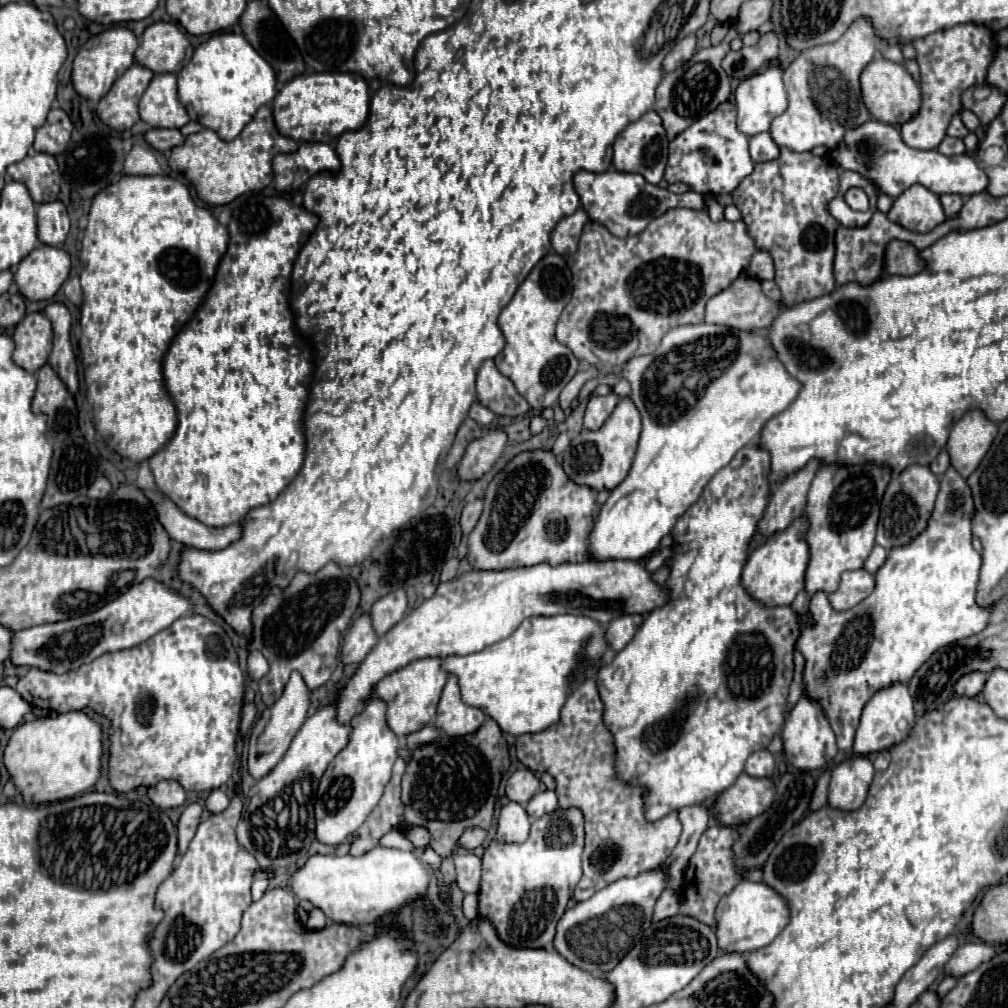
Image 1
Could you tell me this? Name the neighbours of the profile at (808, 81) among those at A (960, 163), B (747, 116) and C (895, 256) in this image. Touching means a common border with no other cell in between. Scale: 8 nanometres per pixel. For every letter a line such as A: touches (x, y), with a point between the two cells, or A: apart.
A: touches (849, 129)
B: touches (787, 101)
C: apart

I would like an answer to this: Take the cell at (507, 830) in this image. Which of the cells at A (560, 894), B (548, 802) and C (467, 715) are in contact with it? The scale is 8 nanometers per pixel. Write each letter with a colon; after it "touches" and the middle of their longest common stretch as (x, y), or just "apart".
A: touches (515, 842)
B: touches (527, 813)
C: apart

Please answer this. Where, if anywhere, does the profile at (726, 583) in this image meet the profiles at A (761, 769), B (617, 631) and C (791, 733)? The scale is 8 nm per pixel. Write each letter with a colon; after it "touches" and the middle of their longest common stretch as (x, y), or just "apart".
A: touches (751, 754)
B: touches (632, 636)
C: touches (784, 723)

